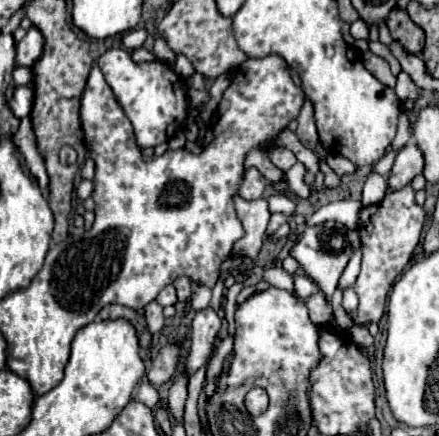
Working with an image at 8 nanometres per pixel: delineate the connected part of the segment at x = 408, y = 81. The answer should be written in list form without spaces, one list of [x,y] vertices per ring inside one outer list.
[[[402,70],[398,74],[398,82],[396,82],[396,88],[394,88],[396,96],[402,98],[402,100],[416,100],[418,94],[420,94],[420,88],[414,84],[414,80]]]

